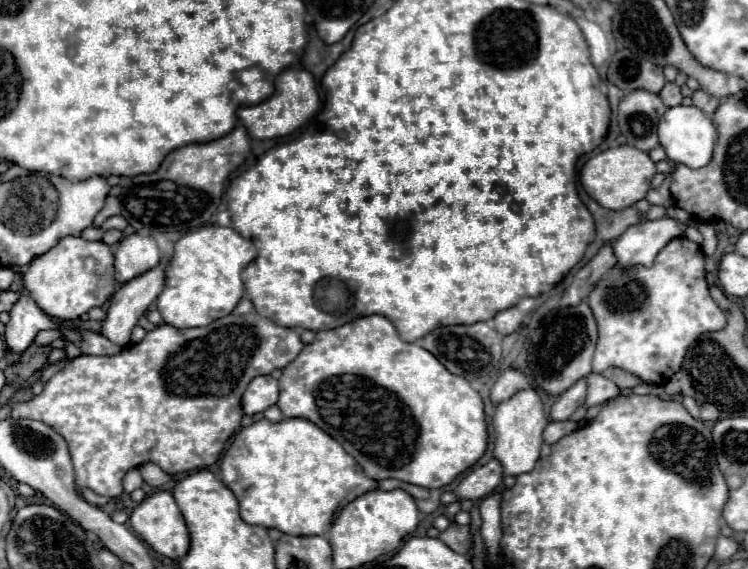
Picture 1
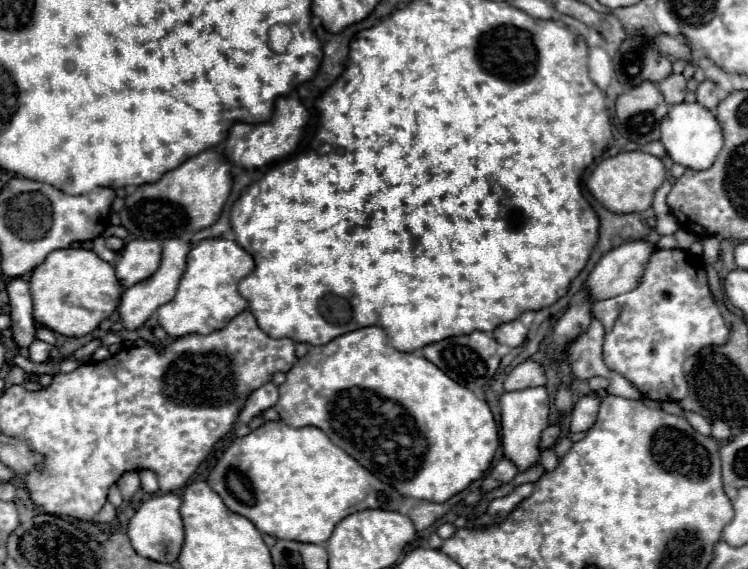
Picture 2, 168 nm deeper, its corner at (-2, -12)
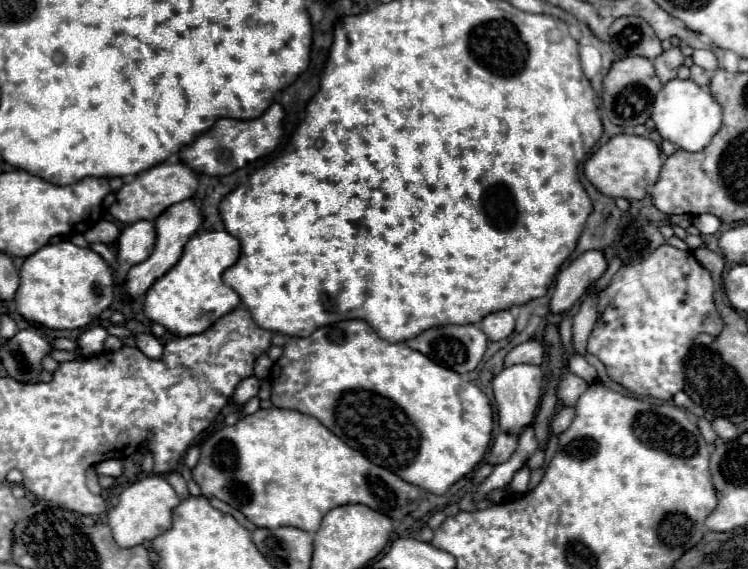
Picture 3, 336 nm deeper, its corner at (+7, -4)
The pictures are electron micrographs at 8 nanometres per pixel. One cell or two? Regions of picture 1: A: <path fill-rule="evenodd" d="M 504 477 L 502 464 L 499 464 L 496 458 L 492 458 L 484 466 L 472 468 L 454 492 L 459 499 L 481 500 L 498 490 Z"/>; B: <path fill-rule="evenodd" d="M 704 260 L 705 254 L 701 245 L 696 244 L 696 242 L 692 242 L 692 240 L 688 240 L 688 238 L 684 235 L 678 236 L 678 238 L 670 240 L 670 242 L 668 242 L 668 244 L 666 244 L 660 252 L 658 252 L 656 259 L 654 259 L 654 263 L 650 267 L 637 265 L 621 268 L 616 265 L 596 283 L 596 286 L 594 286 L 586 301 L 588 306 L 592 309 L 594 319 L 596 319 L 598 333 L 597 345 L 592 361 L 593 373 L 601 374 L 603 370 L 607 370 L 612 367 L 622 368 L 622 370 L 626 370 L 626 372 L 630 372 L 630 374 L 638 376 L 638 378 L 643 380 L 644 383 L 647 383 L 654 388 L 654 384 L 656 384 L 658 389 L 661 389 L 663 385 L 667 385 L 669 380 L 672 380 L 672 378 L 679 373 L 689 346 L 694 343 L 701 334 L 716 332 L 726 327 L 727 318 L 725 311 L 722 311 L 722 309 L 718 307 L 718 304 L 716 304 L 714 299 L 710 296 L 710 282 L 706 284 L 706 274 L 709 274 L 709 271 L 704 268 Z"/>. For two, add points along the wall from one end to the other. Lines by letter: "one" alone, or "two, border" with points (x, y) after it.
A: one
B: one

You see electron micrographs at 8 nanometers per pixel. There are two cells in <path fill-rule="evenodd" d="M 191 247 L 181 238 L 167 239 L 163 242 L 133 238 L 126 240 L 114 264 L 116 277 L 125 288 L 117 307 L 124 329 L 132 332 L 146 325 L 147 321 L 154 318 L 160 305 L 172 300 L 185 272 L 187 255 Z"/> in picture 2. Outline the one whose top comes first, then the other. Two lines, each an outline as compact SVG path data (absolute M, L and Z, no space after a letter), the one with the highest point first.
M126 240L114 264L120 285L127 289L152 276L161 264L162 249L163 243L158 240Z
M181 238L167 239L162 243L161 264L156 269L156 272L153 272L152 276L148 279L142 280L138 284L125 289L117 307L124 329L130 332L146 325L147 321L154 318L160 305L167 304L167 302L172 300L174 295L176 295L182 274L185 272L187 255L192 246Z

